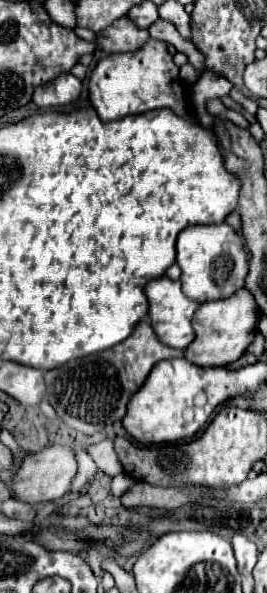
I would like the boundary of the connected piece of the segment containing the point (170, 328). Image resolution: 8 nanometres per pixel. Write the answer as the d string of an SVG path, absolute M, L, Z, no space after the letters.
M167 276L151 280L145 286L145 294L147 294L147 300L149 300L151 326L155 328L155 334L159 336L159 340L163 340L163 344L167 344L171 348L185 350L195 340L195 330L191 326L191 320L193 320L193 314L199 308L199 304L183 294L181 282L169 280Z

